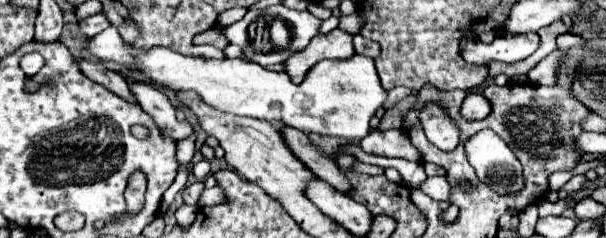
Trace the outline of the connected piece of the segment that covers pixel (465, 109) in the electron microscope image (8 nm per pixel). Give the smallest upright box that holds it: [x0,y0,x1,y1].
[460,93,490,121]

